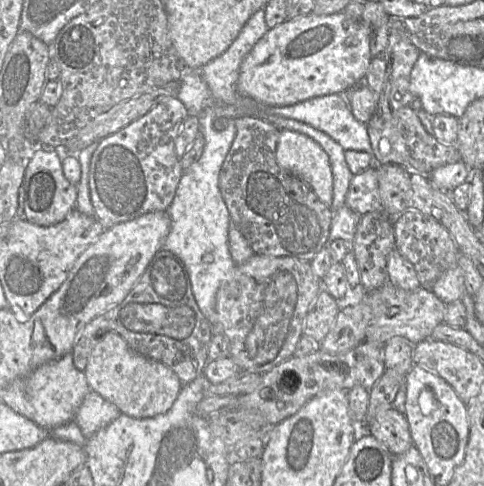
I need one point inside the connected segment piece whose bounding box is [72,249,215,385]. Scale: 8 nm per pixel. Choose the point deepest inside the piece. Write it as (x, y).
(160, 319)

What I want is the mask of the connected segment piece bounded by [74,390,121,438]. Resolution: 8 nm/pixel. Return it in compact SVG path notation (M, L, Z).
M89 391L79 407L75 421L85 438L115 420L121 411L95 391Z

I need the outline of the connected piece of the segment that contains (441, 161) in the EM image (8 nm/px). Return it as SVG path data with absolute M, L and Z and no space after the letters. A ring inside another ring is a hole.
M404 106L394 112L390 120L384 120L379 114L373 114L366 125L374 164L398 164L429 176L438 167L462 161L458 147L454 144L442 143L429 134L410 106Z

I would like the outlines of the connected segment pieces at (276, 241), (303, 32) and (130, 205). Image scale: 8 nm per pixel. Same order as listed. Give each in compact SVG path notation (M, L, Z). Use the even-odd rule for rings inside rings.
M243 116L235 119L235 125L236 136L219 175L219 187L230 219L255 255L287 256L310 263L323 247L328 246L332 209L321 202L301 178L278 165L276 148L280 130L273 123L255 116Z
M344 11L331 15L315 15L310 13L297 19L286 20L284 23L269 29L268 32L254 45L252 50L243 59L236 85L239 94L264 105L278 107L291 106L315 97L349 92L354 86L363 84L363 79L365 78L369 69L370 61L371 53L369 31L364 25L362 17L349 17Z
M177 97L165 98L158 105L154 106L147 114L133 121L118 132L109 135L98 142L97 148L94 151L89 170L89 189L91 202L94 208L95 218L101 223L105 230L122 222L134 220L146 213L155 211L167 211L174 199L176 189L183 175L180 158L175 153L175 140L180 133L180 130L188 117L188 112L184 104Z

